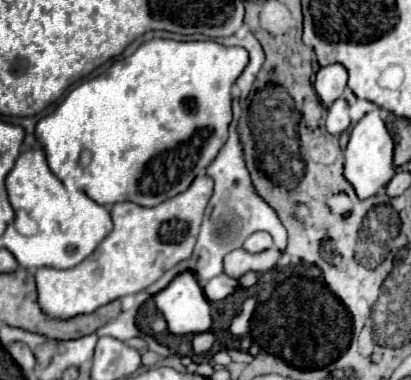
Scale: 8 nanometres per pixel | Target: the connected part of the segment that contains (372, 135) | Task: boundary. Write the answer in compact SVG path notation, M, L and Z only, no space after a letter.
M373 109L351 129L349 145L345 149L345 177L353 185L357 197L367 199L371 195L377 195L393 175L393 139L379 115L379 109Z

